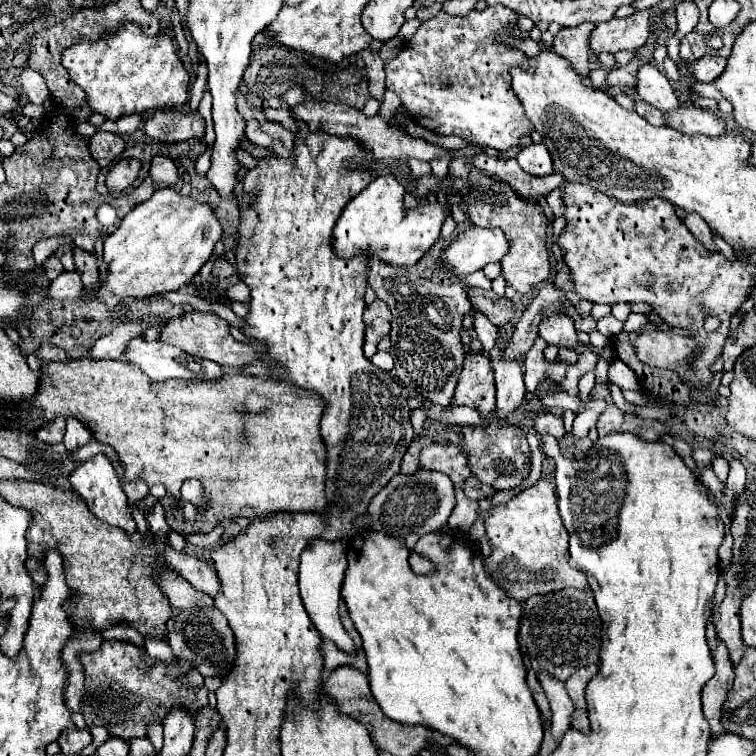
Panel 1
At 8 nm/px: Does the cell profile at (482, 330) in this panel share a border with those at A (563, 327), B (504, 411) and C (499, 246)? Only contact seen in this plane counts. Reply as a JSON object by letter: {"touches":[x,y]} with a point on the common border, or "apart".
{"A":"apart","B":{"touches":[496,343]},"C":"apart"}

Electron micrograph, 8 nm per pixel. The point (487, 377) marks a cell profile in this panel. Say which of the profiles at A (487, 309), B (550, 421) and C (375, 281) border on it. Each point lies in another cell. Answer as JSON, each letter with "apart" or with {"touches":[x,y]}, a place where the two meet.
{"A":"apart","B":"apart","C":{"touches":[458,378]}}

